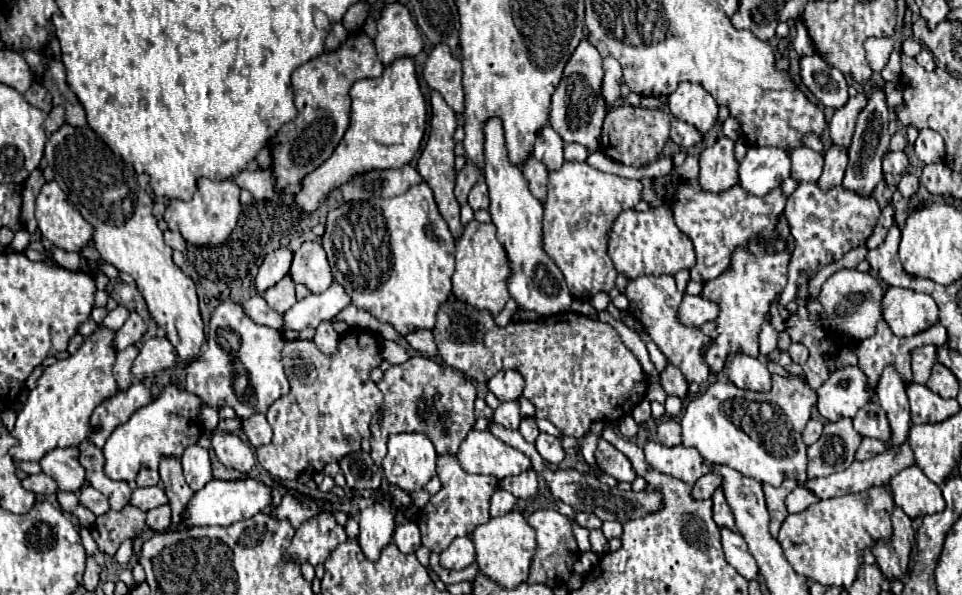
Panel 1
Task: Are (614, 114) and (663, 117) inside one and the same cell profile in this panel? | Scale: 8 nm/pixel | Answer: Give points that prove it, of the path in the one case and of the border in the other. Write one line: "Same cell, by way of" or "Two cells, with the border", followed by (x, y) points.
Same cell, by way of (637, 127), (660, 127)

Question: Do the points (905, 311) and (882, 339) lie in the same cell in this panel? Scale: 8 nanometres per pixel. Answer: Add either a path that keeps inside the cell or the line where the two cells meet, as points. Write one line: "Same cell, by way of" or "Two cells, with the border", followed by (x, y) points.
Two cells, with the border (883, 320), (888, 323), (893, 334), (898, 337), (911, 337), (926, 331), (926, 329), (933, 327), (939, 322)

